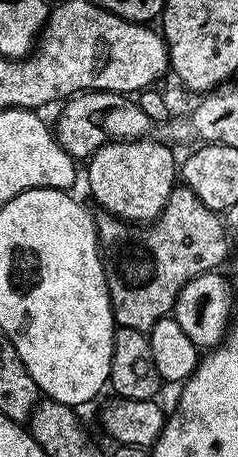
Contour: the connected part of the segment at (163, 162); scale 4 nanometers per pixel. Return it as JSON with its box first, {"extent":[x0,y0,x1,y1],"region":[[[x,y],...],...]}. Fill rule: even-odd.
{"extent":[84,139,176,223],"region":[[[155,139],[136,141],[109,141],[88,159],[84,181],[90,184],[90,193],[96,204],[109,216],[127,223],[149,223],[164,211],[176,187],[174,153]]]}

